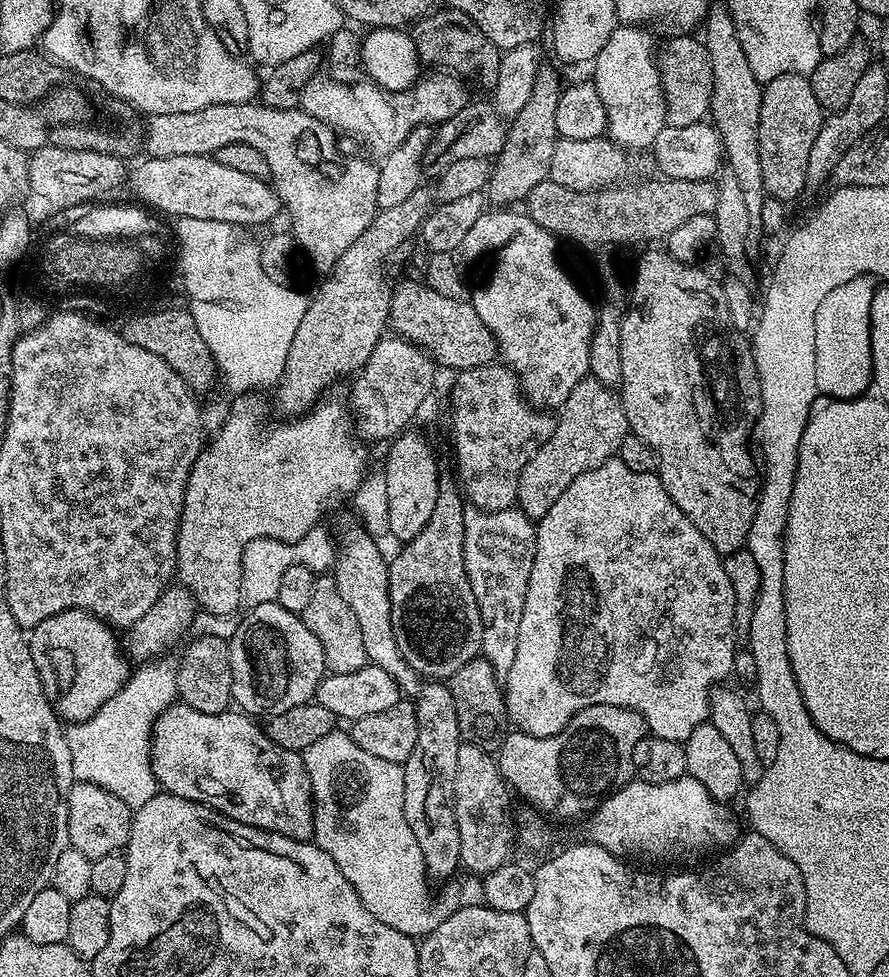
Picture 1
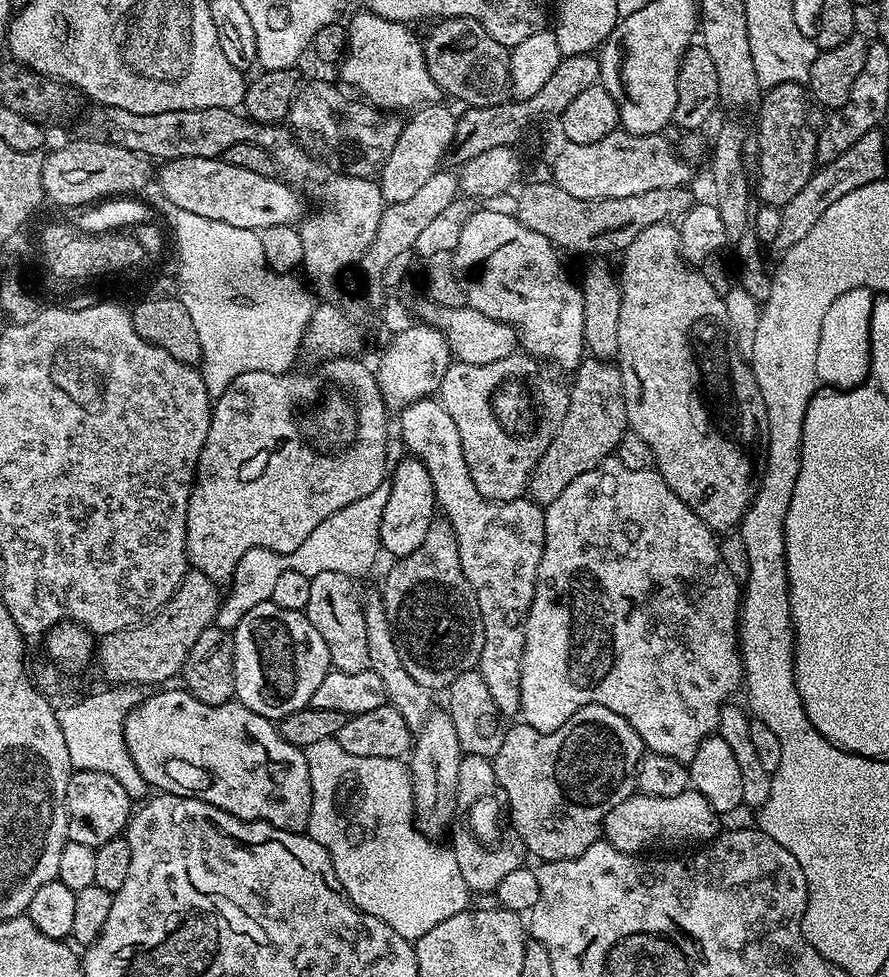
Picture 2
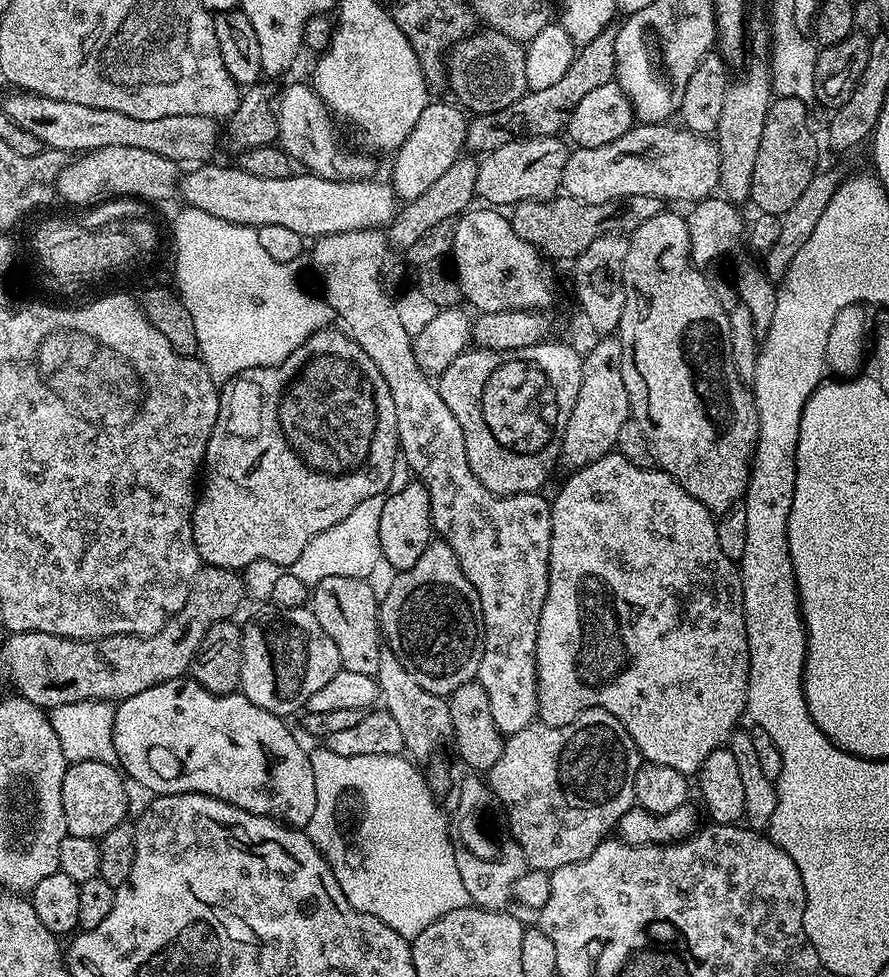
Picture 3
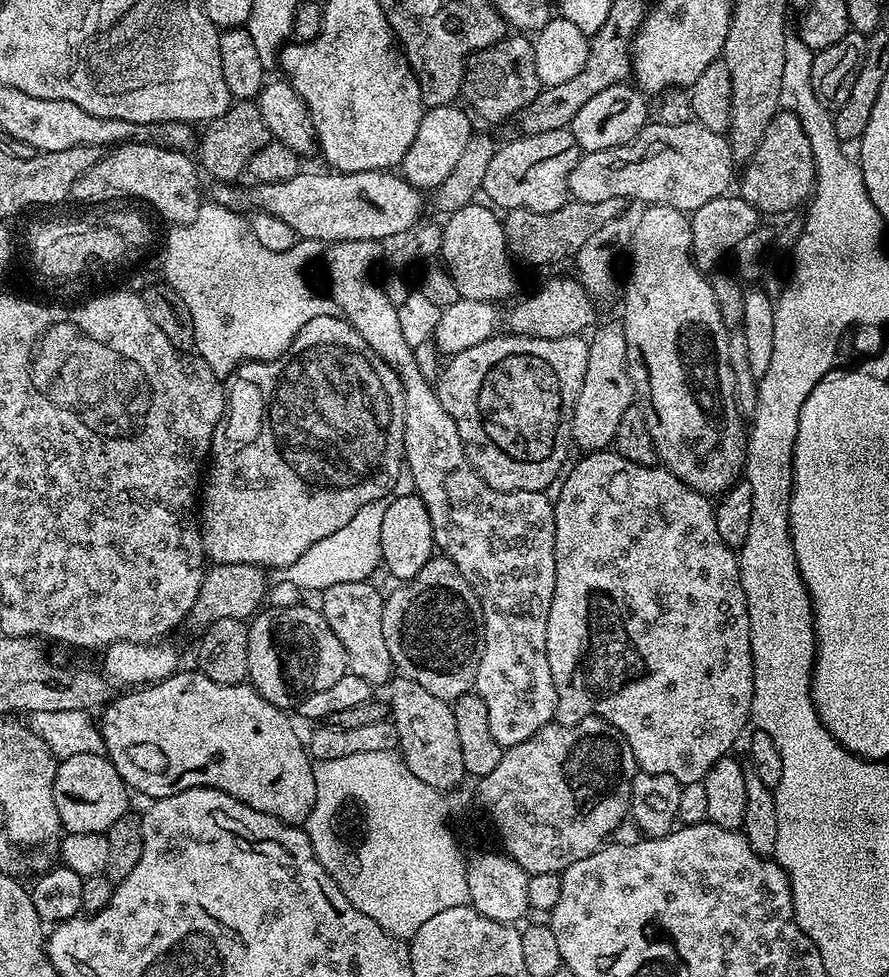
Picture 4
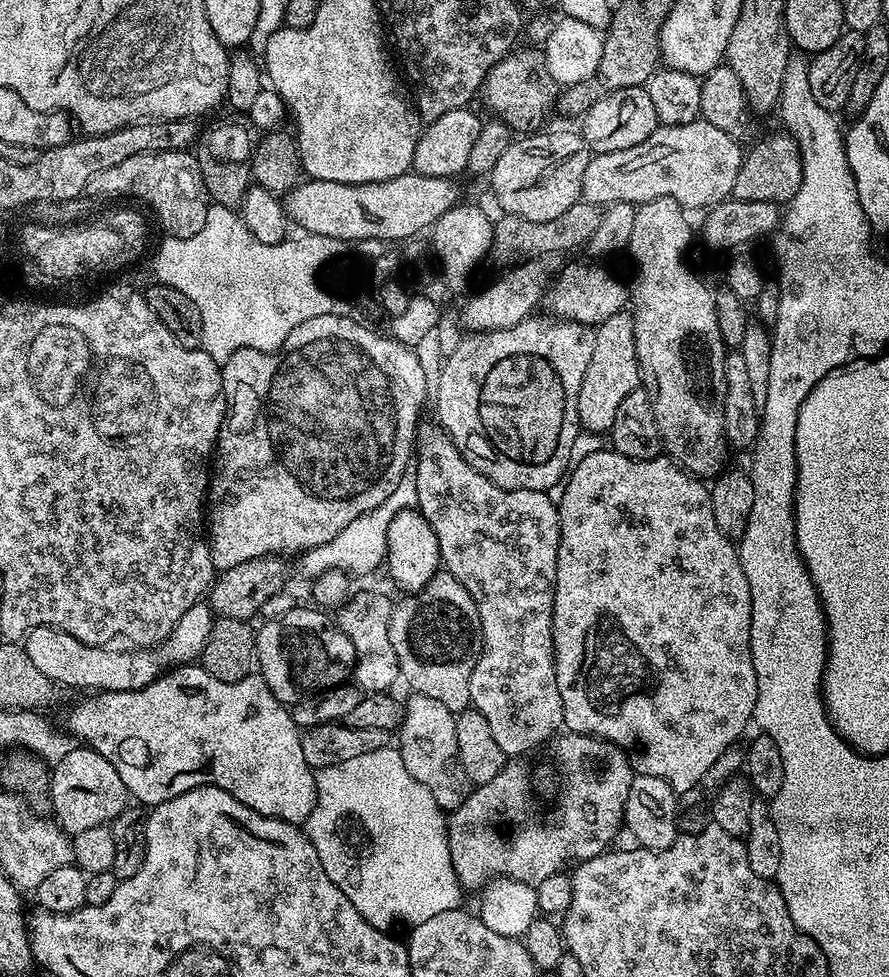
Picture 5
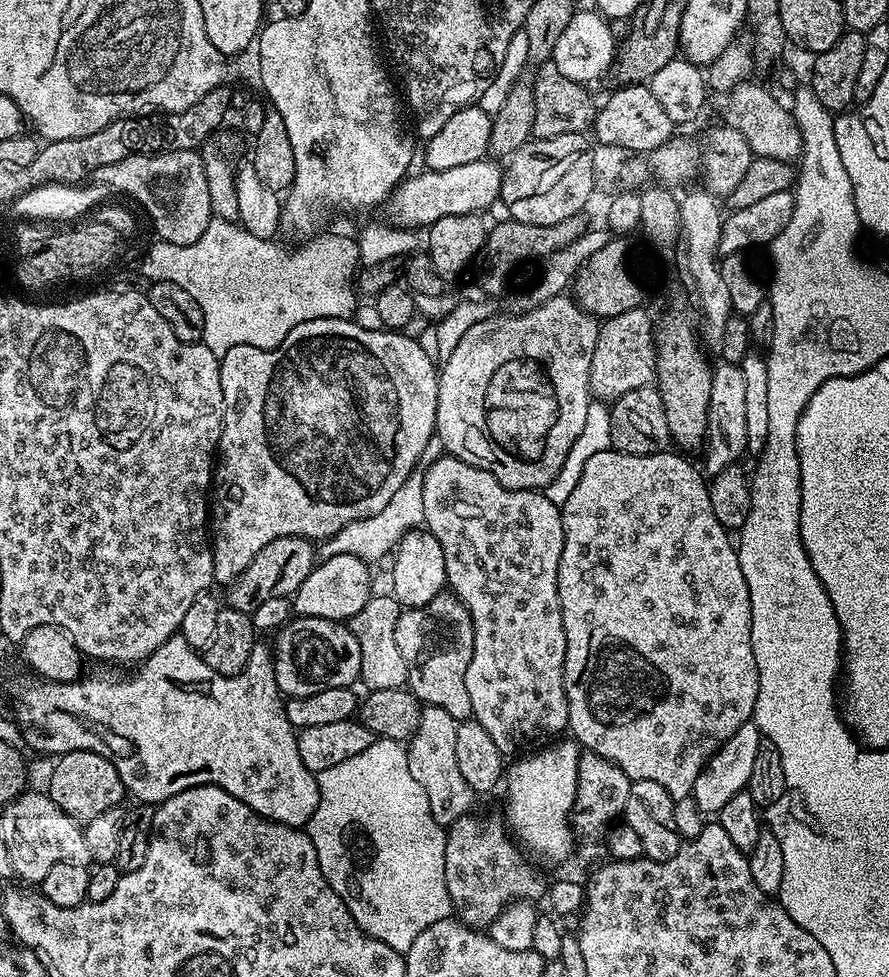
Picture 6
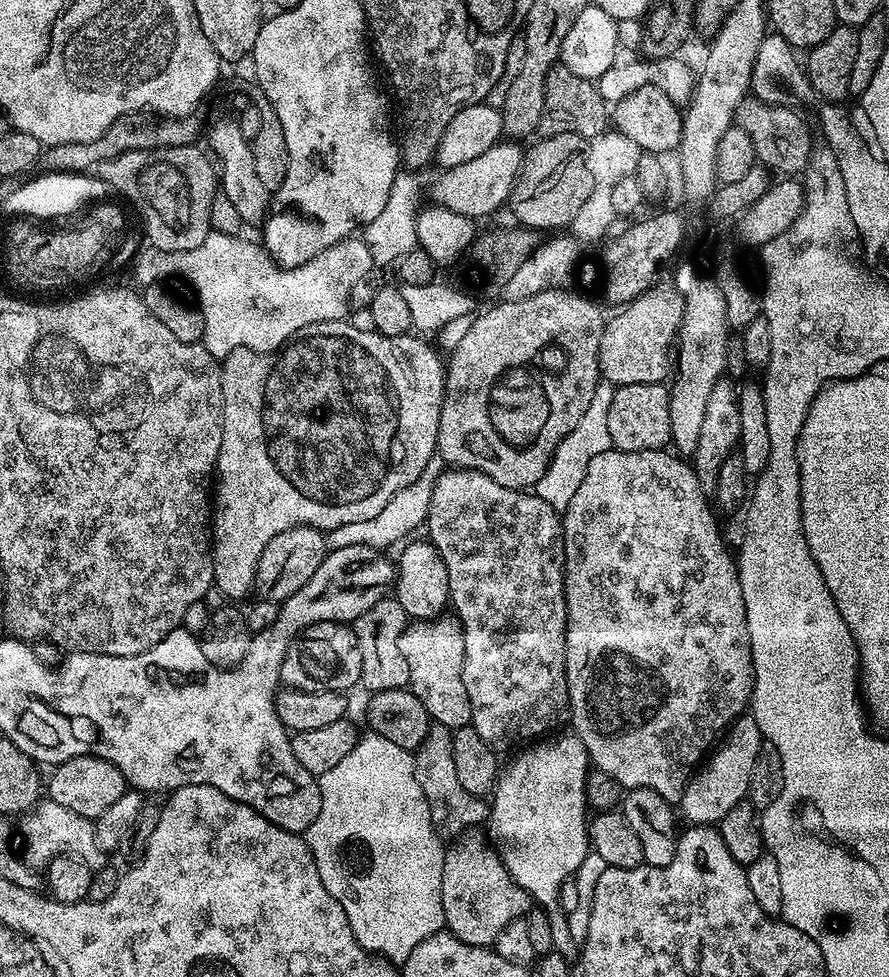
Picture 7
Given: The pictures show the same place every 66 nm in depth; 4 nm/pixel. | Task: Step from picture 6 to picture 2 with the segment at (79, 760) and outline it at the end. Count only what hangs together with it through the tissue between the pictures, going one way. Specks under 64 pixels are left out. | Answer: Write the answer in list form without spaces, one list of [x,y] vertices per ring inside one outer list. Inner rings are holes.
[[[82,770],[73,771],[66,786],[66,806],[69,840],[82,842],[82,846],[97,848],[127,829],[134,811],[134,800],[126,794],[124,787],[108,774],[102,774],[98,770]]]

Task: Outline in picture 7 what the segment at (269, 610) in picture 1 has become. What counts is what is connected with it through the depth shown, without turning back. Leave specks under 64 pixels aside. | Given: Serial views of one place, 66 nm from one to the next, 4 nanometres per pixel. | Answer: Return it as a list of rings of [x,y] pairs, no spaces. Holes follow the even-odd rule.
[[[318,622],[293,640],[280,667],[281,681],[303,692],[343,692],[360,684],[362,650],[355,631],[348,624]]]

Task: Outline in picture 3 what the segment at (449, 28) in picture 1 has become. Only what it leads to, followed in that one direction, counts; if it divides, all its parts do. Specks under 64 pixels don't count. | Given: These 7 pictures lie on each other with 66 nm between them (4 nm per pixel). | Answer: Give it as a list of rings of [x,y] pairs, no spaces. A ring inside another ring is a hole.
[[[473,31],[471,36],[459,40],[451,48],[450,67],[446,72],[447,87],[452,87],[459,107],[472,114],[502,110],[518,102],[529,91],[526,82],[525,45],[519,40],[511,40],[501,32],[480,31]]]

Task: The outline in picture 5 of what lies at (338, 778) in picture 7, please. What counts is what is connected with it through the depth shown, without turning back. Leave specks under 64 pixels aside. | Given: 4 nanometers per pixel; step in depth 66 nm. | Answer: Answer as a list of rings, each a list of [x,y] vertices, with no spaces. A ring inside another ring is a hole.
[[[389,746],[370,750],[370,754],[358,754],[358,758],[346,758],[346,762],[338,762],[334,766],[319,769],[316,772],[316,805],[306,821],[306,831],[314,850],[318,850],[318,862],[322,862],[322,870],[326,870],[326,878],[330,878],[330,882],[334,882],[334,886],[338,886],[338,890],[342,890],[342,894],[350,898],[354,910],[358,910],[358,914],[362,914],[362,918],[366,918],[366,922],[370,922],[370,926],[378,930],[389,934],[395,933],[397,931],[395,928],[411,930],[429,918],[434,918],[434,914],[442,914],[446,910],[461,907],[462,889],[454,874],[454,866],[450,862],[448,821],[445,809],[440,808],[438,802],[434,802],[430,790],[426,790],[422,782],[416,781],[410,775],[410,770],[406,770],[406,762],[402,762],[399,747]]]

